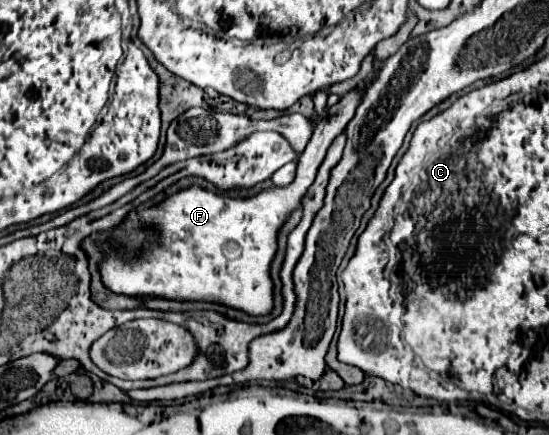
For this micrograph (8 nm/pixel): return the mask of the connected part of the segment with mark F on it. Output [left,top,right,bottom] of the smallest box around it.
[101,87,365,315]

